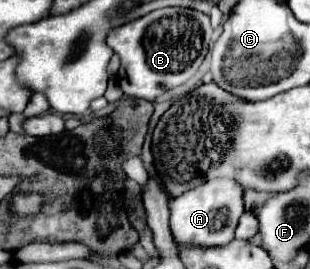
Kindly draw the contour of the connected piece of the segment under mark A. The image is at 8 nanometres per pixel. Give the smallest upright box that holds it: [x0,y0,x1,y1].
[169,178,243,246]

